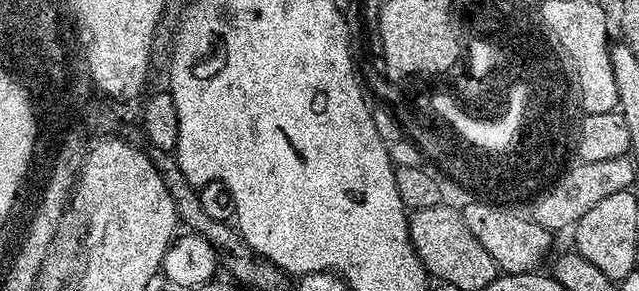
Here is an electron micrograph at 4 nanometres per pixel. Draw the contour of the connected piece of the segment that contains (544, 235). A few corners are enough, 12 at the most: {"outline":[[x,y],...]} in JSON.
{"outline":[[480,200],[462,207],[469,232],[503,274],[530,274],[552,231]]}

